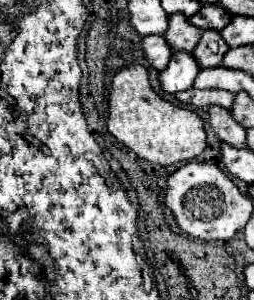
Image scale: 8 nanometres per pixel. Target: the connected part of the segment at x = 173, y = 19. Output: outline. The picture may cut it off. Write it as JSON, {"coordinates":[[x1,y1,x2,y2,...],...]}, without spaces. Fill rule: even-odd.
{"coordinates":[[169,16,169,28,163,34,167,44,171,46,171,50,183,50,183,52,191,52,201,36,199,28,193,28,193,24,189,24,189,20,185,16]]}

